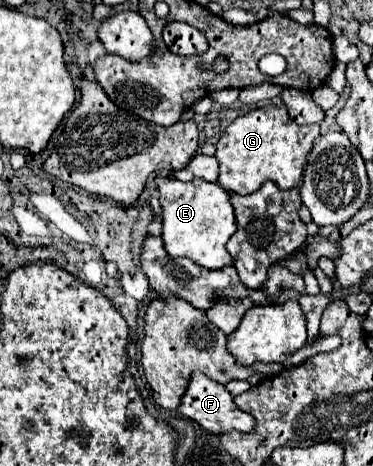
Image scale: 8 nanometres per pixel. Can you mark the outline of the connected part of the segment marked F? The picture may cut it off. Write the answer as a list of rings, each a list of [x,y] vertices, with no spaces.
[[[194,372],[194,374],[190,376],[188,388],[186,388],[186,392],[184,392],[184,396],[182,396],[180,404],[178,404],[178,412],[180,412],[184,418],[188,418],[188,420],[200,424],[204,430],[214,432],[214,434],[228,432],[228,430],[248,432],[248,430],[252,430],[252,426],[254,426],[254,420],[250,418],[250,414],[240,412],[240,408],[234,404],[232,394],[230,394],[222,384],[212,382],[208,376],[204,376],[204,374],[200,374],[200,372]]]

